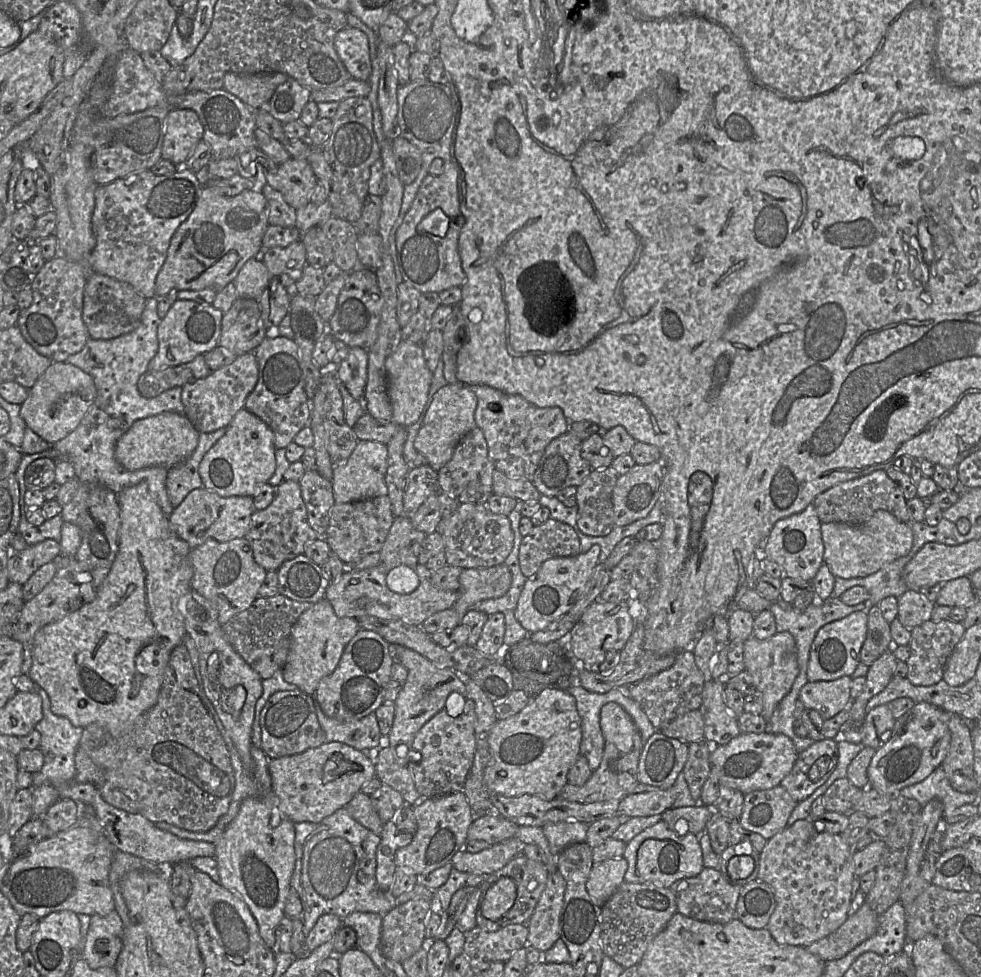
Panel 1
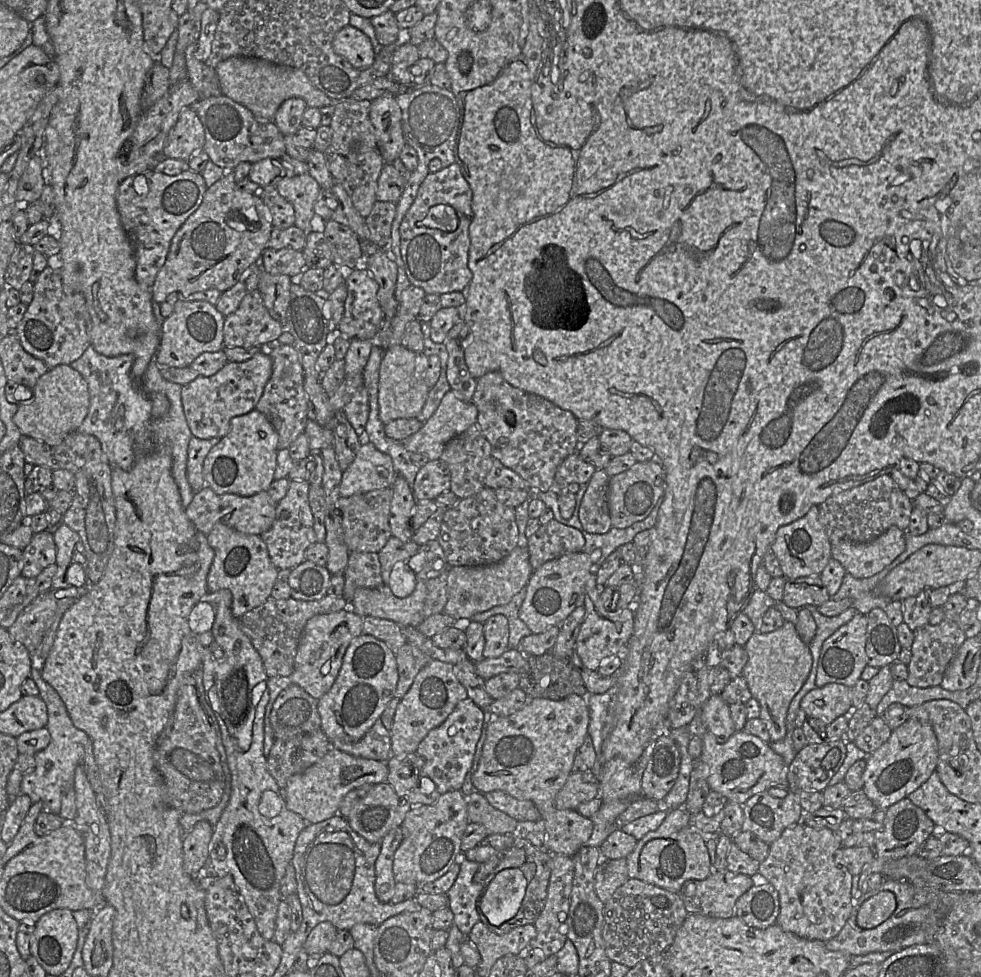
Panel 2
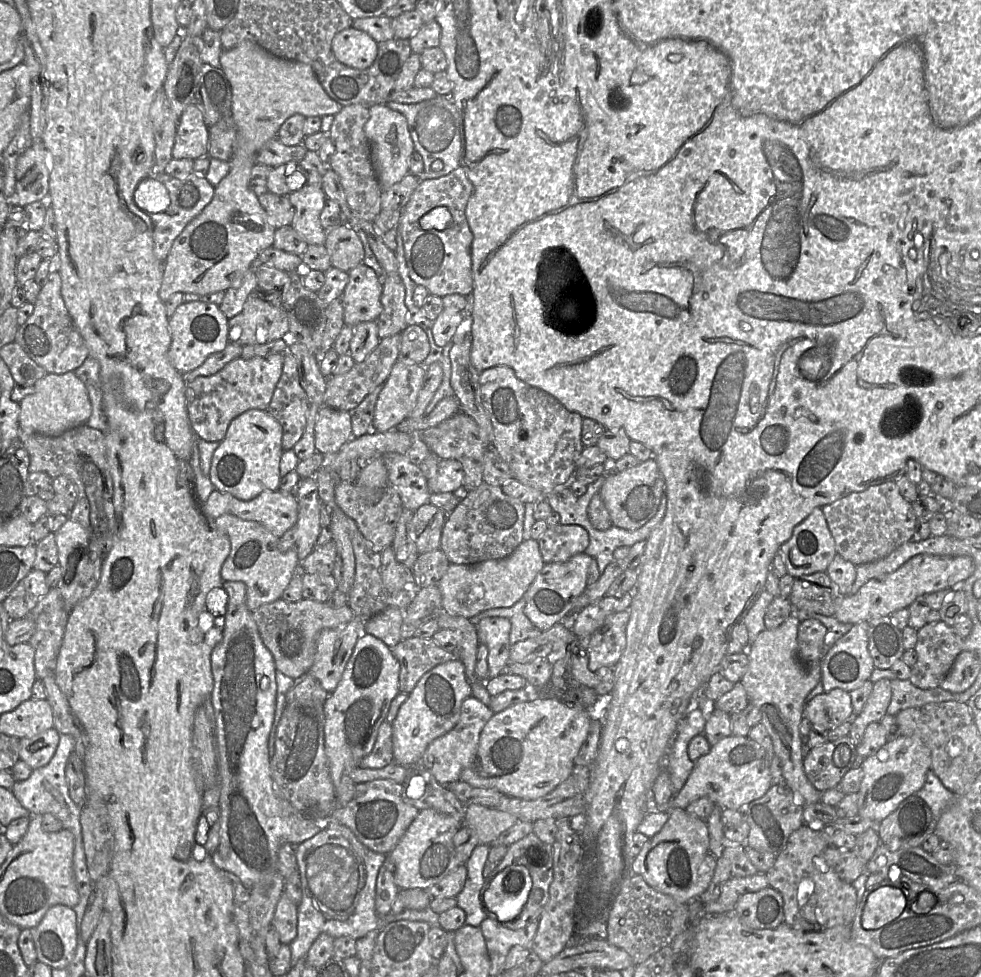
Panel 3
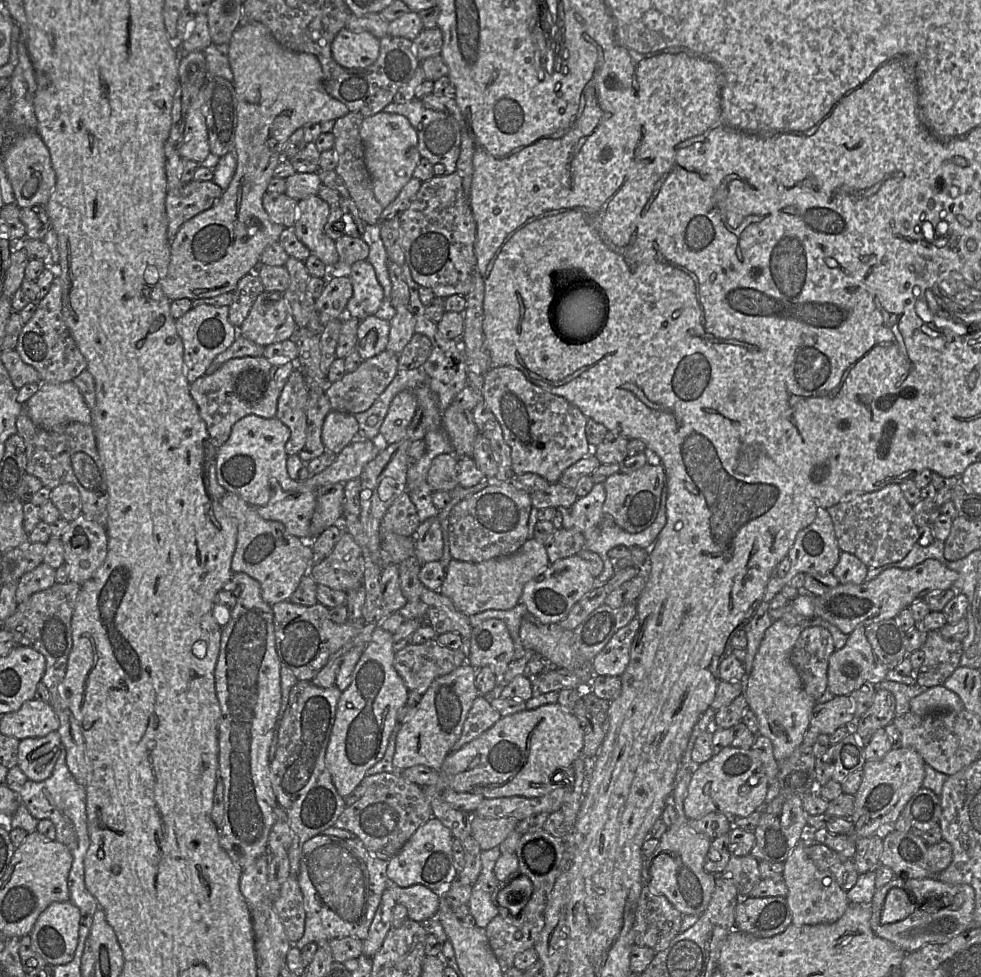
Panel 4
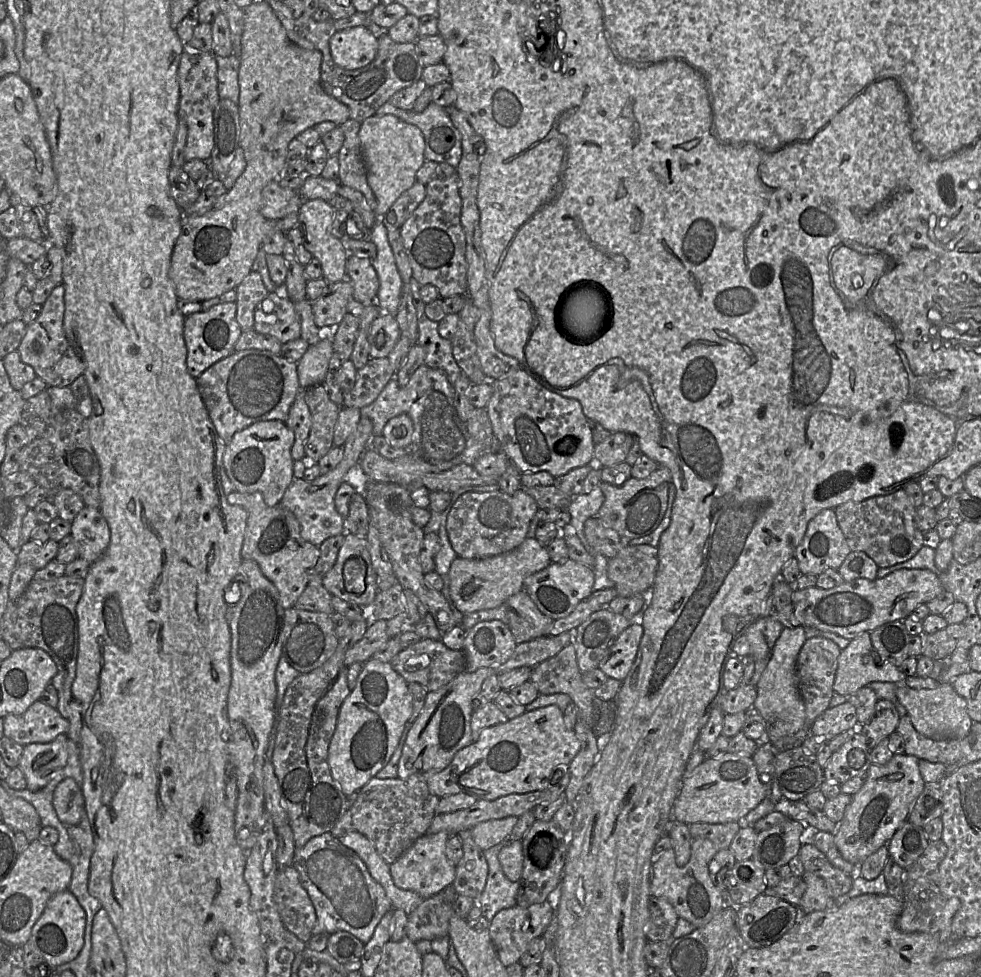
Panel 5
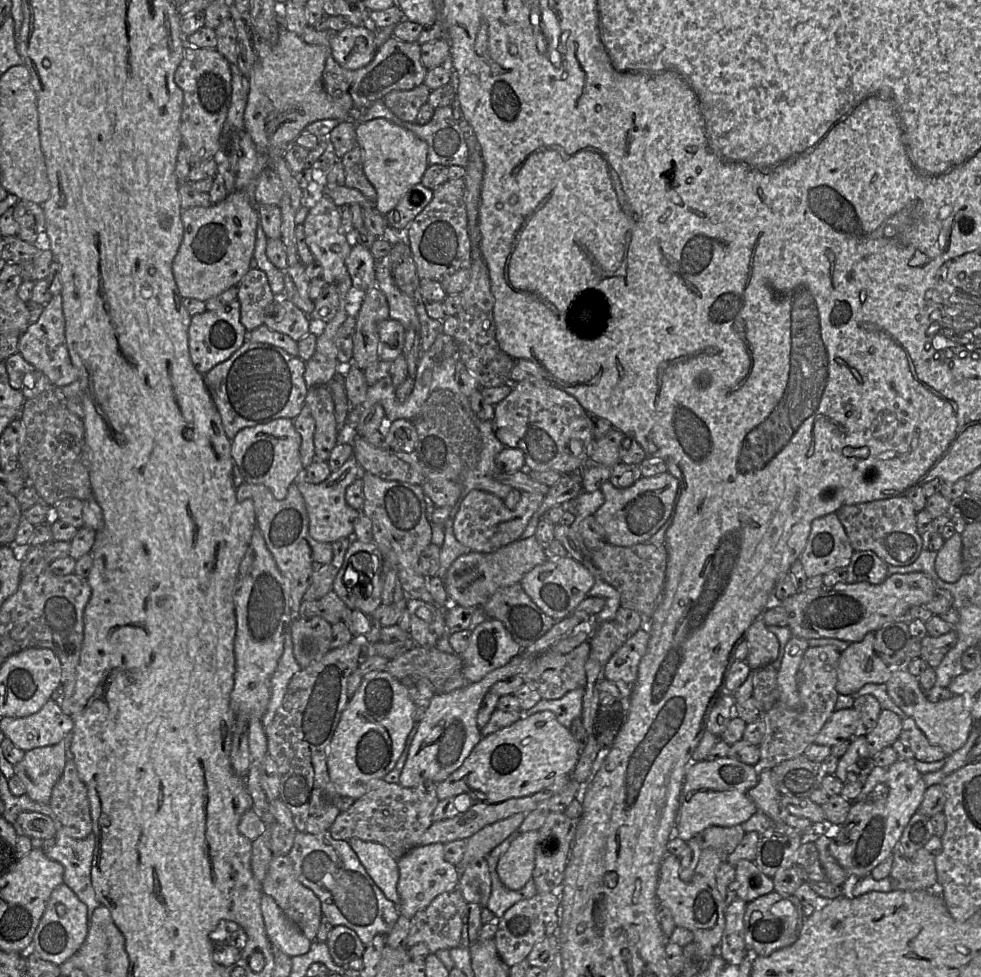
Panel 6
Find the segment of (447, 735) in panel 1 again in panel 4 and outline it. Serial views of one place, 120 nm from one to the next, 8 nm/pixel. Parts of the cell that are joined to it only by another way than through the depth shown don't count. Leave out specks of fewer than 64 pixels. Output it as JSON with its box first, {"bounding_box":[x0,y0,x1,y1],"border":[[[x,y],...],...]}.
{"bounding_box":[452,695,502,751],"border":[[[478,695],[464,722],[460,738],[454,744],[452,751],[461,749],[482,733],[491,728],[502,716],[490,703],[489,697]]]}

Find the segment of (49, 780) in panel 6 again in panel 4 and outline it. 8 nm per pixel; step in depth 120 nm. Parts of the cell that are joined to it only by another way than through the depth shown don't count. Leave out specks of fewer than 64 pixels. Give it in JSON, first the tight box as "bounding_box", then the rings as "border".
{"bounding_box":[18,731,61,782],"border":[[[53,731],[44,737],[20,741],[18,766],[28,780],[41,782],[49,778],[61,753],[61,737]]]}

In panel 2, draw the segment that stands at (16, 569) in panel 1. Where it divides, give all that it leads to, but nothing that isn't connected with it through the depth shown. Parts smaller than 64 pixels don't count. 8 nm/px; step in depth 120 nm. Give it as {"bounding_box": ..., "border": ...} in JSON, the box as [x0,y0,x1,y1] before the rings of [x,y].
{"bounding_box":[21,531,57,578],"border":[[[50,531],[34,533],[30,543],[22,549],[21,575],[36,578],[47,566],[56,563],[57,547]]]}

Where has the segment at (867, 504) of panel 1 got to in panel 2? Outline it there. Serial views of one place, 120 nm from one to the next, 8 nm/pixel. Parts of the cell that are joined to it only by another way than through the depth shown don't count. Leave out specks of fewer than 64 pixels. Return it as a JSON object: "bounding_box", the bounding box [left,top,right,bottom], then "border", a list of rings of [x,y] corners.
{"bounding_box":[818,474,913,545],"border":[[[889,474],[830,496],[818,505],[819,521],[825,527],[831,545],[867,543],[896,526],[907,531],[913,502],[901,491]]]}

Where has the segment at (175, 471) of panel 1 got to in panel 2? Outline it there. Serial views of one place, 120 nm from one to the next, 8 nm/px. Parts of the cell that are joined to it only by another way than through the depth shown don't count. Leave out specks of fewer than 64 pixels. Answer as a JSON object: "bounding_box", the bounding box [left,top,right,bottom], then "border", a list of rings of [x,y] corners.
{"bounding_box":[187,436,221,493],"border":[[[192,436],[190,440],[188,446],[187,479],[195,493],[207,485],[203,476],[204,461],[209,451],[220,442],[221,438],[200,439]]]}

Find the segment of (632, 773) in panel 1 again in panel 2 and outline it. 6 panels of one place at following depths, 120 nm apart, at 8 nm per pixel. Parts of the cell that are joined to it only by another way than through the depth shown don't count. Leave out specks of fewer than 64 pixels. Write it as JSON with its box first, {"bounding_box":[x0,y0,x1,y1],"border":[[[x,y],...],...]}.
{"bounding_box":[555,771,599,810],"border":[[[592,771],[573,772],[555,797],[555,807],[559,810],[576,810],[585,802],[599,796],[598,778]]]}

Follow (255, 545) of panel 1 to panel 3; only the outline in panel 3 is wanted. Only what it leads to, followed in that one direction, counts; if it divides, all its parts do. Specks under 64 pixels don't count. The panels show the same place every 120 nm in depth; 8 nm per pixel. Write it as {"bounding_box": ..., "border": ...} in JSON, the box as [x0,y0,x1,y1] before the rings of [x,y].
{"bounding_box":[278,477,321,561],"border":[[[313,477],[300,479],[294,495],[298,502],[298,519],[278,541],[281,552],[294,550],[303,561],[314,549],[320,534],[321,499],[317,482]]]}

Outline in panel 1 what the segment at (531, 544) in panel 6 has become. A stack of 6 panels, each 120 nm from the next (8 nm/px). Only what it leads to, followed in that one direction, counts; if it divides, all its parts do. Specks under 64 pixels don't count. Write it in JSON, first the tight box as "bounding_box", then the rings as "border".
{"bounding_box":[452,563,511,616],"border":[[[504,563],[488,568],[464,568],[459,576],[459,598],[452,608],[464,616],[476,603],[503,596],[511,582],[511,572]]]}

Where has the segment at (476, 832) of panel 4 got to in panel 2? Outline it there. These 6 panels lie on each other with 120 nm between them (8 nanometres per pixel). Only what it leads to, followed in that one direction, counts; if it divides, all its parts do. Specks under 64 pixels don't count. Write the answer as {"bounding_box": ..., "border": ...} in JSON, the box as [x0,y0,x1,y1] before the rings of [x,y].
{"bounding_box":[467,790,518,836],"border":[[[474,790],[467,796],[469,822],[483,825],[488,836],[494,834],[516,834],[518,821],[494,808],[485,795]]]}

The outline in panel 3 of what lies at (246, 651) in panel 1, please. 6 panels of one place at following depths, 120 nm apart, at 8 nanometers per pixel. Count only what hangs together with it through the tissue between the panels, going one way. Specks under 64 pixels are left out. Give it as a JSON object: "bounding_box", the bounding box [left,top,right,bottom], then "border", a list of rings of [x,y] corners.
{"bounding_box":[252,598,355,679],"border":[[[280,598],[274,602],[263,604],[252,613],[261,639],[273,655],[277,671],[292,679],[309,672],[314,662],[316,641],[321,631],[345,626],[355,618],[354,612],[348,605],[331,608],[327,603],[307,599],[287,602]]]}

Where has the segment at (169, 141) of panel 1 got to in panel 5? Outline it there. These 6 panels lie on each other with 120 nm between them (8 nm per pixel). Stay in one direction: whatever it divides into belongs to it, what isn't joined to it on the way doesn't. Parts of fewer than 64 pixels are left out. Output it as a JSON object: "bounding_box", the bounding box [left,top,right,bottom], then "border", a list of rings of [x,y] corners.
{"bounding_box":[178,50,220,162],"border":[[[186,50],[178,67],[180,102],[178,116],[186,122],[187,142],[185,159],[209,162],[214,147],[213,112],[220,100],[217,80],[217,61],[213,52]]]}

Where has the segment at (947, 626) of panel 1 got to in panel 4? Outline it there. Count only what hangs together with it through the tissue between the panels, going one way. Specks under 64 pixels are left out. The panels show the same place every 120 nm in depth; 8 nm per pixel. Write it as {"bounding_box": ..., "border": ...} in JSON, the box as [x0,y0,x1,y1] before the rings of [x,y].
{"bounding_box":[914,630,962,688],"border":[[[938,630],[925,632],[925,641],[921,650],[924,653],[924,661],[914,672],[919,686],[929,688],[943,685],[960,666],[962,642],[946,640]]]}

